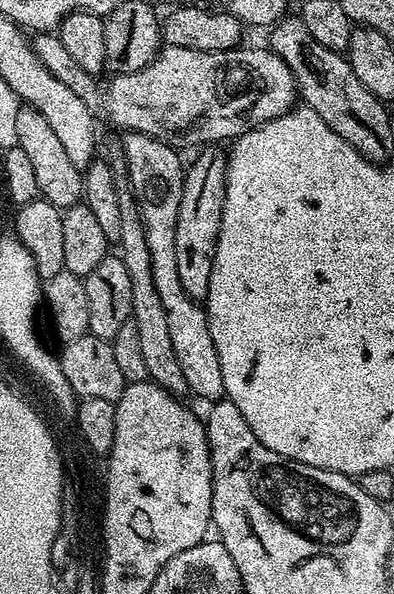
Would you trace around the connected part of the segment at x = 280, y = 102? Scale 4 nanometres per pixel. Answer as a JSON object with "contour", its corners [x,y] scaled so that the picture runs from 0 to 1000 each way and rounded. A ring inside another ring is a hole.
{"contour":[[[102,54],[79,66],[81,86],[107,101],[107,108],[132,126],[147,128],[198,168],[223,177],[236,194],[266,199],[284,212],[297,212],[305,222],[368,226],[421,239],[439,249],[457,246],[497,246],[518,249],[530,242],[569,242],[581,236],[612,232],[624,222],[650,219],[665,209],[731,190],[756,172],[751,130],[746,121],[688,81],[670,84],[556,84],[553,88],[513,88],[492,81],[452,81],[419,76],[396,99],[371,114],[327,125],[284,125],[277,138],[254,140],[251,130],[221,125],[168,88],[150,56]]]}

